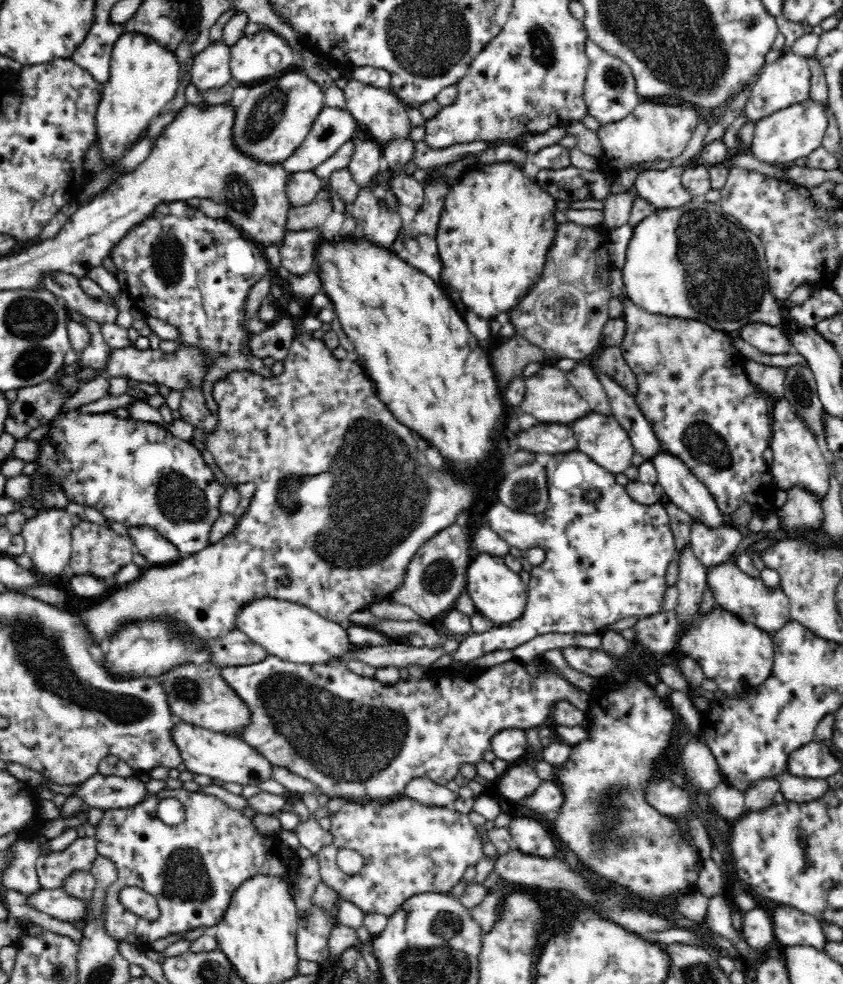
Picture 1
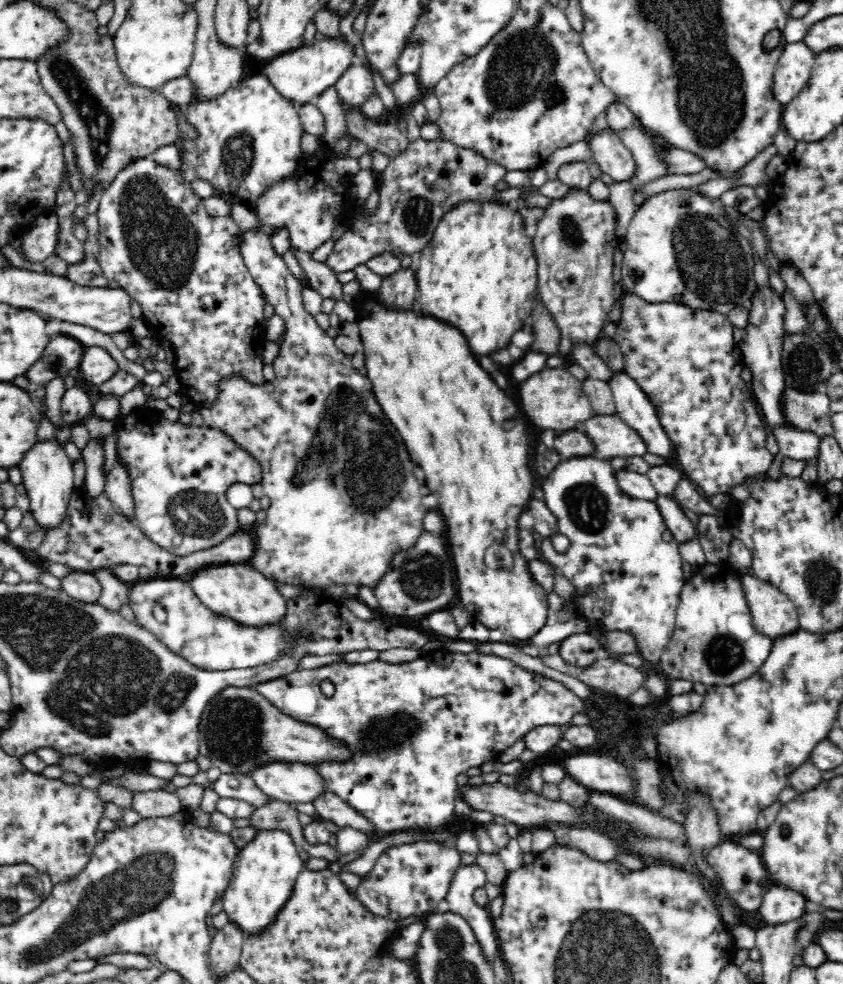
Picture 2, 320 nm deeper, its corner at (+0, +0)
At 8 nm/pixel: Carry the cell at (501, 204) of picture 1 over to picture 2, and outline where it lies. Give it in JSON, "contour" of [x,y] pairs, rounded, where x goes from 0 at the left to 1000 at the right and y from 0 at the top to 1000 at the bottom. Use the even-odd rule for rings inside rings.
{"contour":[[[550,204],[533,213],[522,223],[510,246],[499,256],[496,270],[492,275],[496,292],[493,316],[541,331],[546,337],[550,337],[565,362],[579,362],[593,354],[600,354],[607,341],[628,326],[629,309],[637,294],[637,265],[632,246],[625,239],[619,221],[614,215],[605,214],[598,206]]]}

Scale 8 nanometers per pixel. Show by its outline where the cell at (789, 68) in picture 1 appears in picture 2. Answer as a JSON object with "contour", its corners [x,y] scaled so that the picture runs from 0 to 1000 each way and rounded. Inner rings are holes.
{"contour":[[[937,43],[928,52],[917,75],[917,97],[931,108],[956,87],[968,54],[954,43]]]}

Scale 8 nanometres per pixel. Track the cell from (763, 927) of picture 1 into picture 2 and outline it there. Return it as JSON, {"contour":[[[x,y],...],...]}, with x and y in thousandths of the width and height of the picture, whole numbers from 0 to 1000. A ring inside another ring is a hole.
{"contour":[[[917,898],[905,911],[900,927],[910,939],[930,939],[956,927],[957,912],[948,907]]]}

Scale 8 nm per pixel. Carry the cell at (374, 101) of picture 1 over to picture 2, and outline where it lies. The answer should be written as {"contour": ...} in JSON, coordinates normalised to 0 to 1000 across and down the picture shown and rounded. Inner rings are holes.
{"contour":[[[427,63],[413,67],[396,88],[409,108],[418,110],[426,110],[445,91],[441,75]]]}

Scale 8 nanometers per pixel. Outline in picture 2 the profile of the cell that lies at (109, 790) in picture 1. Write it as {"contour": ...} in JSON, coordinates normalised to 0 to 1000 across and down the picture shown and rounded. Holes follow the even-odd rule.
{"contour":[[[196,802],[163,805],[158,822],[171,832],[203,830],[219,824],[210,806]]]}

